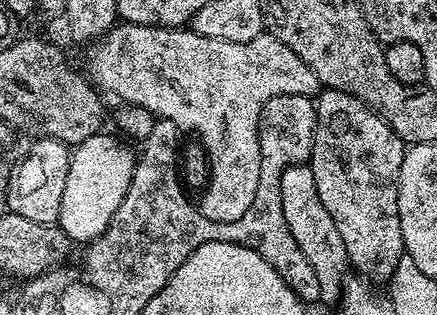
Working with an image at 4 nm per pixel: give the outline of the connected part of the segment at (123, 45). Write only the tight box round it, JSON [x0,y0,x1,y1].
[90,22,322,219]

